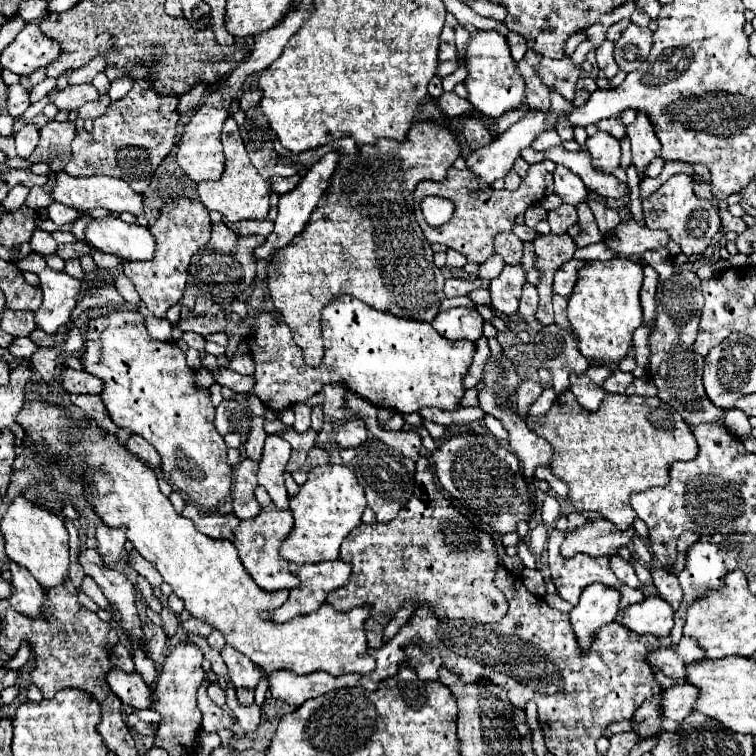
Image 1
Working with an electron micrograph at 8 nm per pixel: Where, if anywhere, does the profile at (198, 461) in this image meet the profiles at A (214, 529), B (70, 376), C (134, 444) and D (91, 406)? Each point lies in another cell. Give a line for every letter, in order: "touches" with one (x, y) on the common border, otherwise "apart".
A: touches (199, 507)
B: touches (97, 377)
C: touches (151, 445)
D: touches (108, 413)

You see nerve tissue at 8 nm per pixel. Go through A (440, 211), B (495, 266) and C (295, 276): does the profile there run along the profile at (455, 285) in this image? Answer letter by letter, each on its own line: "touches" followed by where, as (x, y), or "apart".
A: apart
B: touches (482, 279)
C: touches (443, 286)

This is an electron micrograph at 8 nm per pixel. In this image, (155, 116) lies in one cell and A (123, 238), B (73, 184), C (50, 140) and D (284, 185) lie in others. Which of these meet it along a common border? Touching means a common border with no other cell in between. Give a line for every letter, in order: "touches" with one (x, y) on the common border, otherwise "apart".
A: apart
B: touches (105, 175)
C: touches (71, 152)
D: apart

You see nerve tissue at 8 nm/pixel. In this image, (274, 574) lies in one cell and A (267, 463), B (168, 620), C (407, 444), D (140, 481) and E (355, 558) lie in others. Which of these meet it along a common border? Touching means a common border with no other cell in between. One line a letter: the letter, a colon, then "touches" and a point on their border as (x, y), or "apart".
A: touches (271, 498)
B: apart
C: apart
D: touches (251, 575)
E: apart

